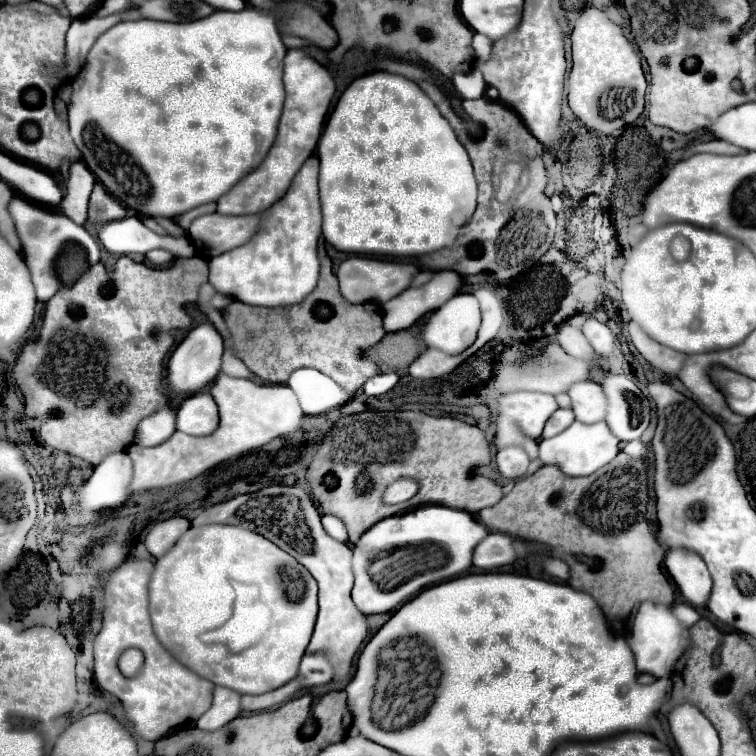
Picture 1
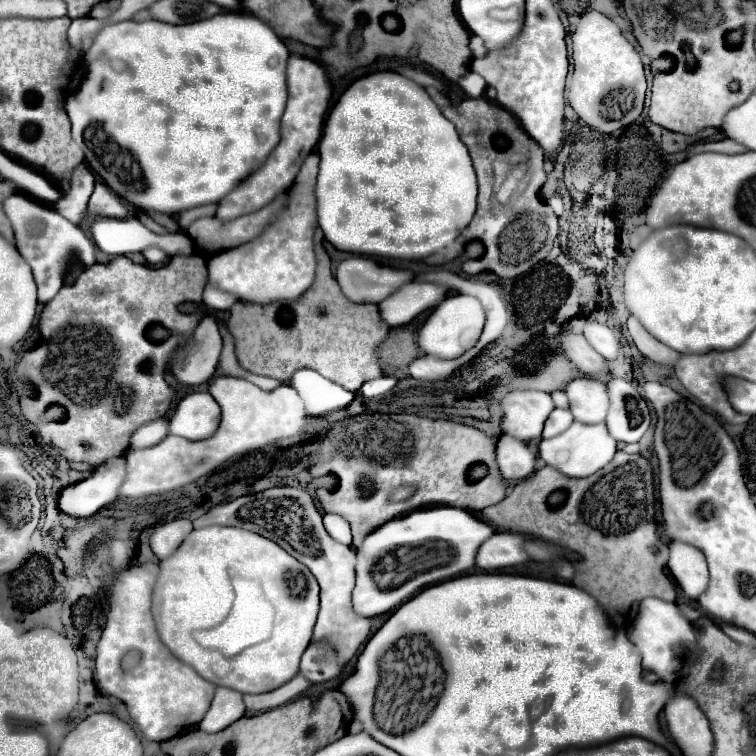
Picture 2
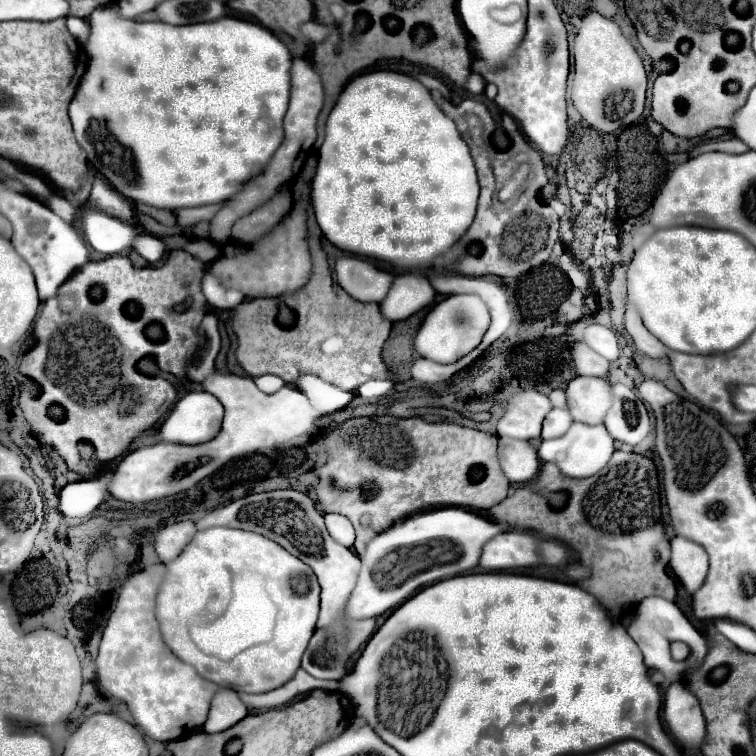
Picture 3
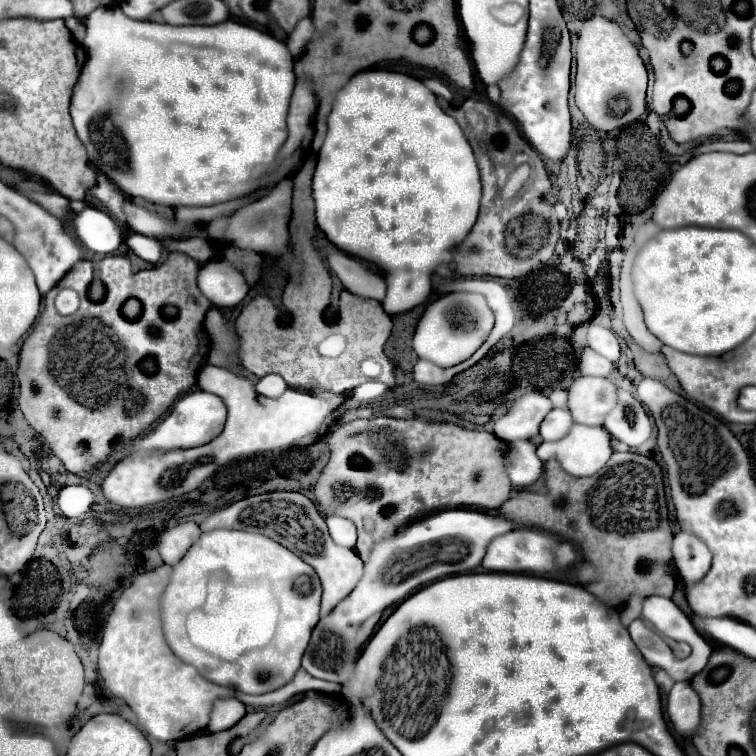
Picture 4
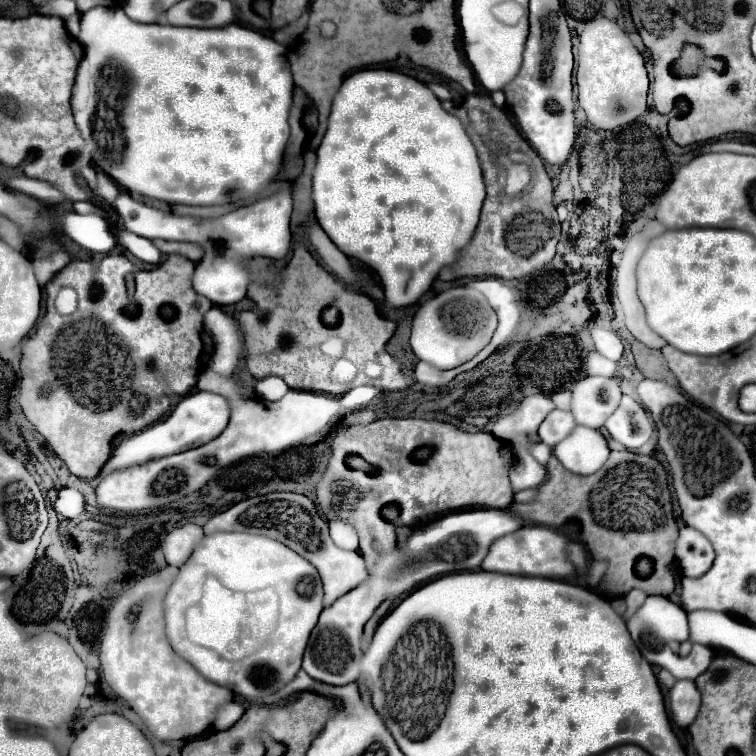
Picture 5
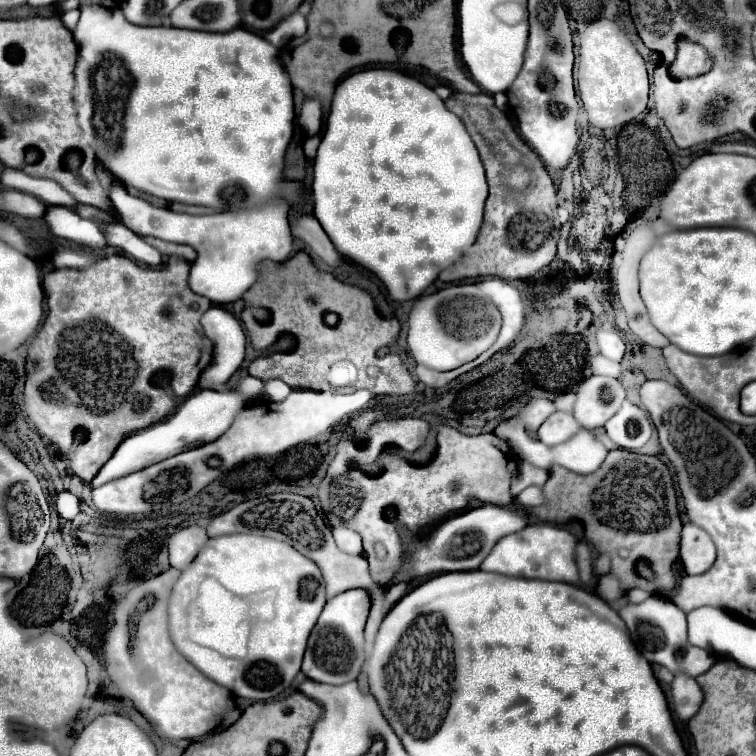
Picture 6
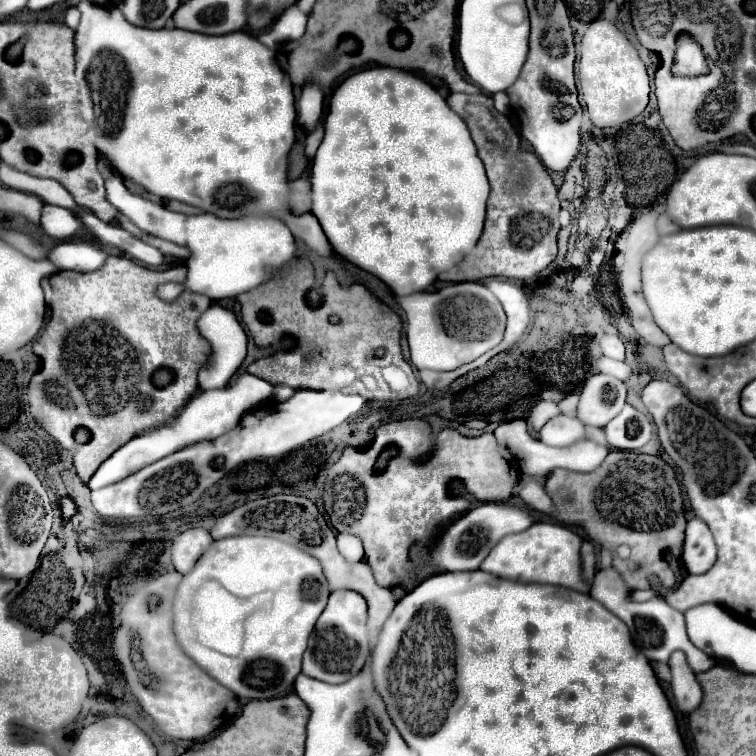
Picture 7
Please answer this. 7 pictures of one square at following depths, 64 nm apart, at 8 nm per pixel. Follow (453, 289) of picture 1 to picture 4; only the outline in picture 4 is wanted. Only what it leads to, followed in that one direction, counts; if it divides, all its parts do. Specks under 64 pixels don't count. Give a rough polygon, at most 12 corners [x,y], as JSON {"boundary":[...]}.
{"boundary":[[354,74],[312,182],[318,226],[426,302],[482,200],[416,78]]}

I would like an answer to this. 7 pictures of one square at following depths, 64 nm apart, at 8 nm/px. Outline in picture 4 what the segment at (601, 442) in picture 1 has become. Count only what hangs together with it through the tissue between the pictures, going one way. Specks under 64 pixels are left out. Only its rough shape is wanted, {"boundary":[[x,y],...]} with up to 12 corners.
{"boundary":[[574,424],[536,448],[572,476],[592,476],[610,458],[604,428]]}

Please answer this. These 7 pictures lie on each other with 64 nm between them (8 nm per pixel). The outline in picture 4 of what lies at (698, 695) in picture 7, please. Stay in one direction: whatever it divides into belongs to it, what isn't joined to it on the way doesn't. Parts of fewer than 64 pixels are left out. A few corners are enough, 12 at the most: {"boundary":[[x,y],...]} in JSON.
{"boundary":[[690,682],[674,684],[668,718],[682,736],[700,724],[700,698]]}

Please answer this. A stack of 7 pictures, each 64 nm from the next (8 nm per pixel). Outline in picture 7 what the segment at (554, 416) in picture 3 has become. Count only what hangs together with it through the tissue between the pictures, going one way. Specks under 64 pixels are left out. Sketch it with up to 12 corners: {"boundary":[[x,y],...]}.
{"boundary":[[564,414],[548,420],[540,440],[568,448],[586,438],[586,426]]}

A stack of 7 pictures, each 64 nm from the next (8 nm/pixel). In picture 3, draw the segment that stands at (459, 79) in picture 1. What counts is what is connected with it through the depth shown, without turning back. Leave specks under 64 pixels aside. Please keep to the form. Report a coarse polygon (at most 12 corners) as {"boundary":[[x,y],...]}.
{"boundary":[[470,74],[468,92],[484,92],[486,80],[480,74]]}

